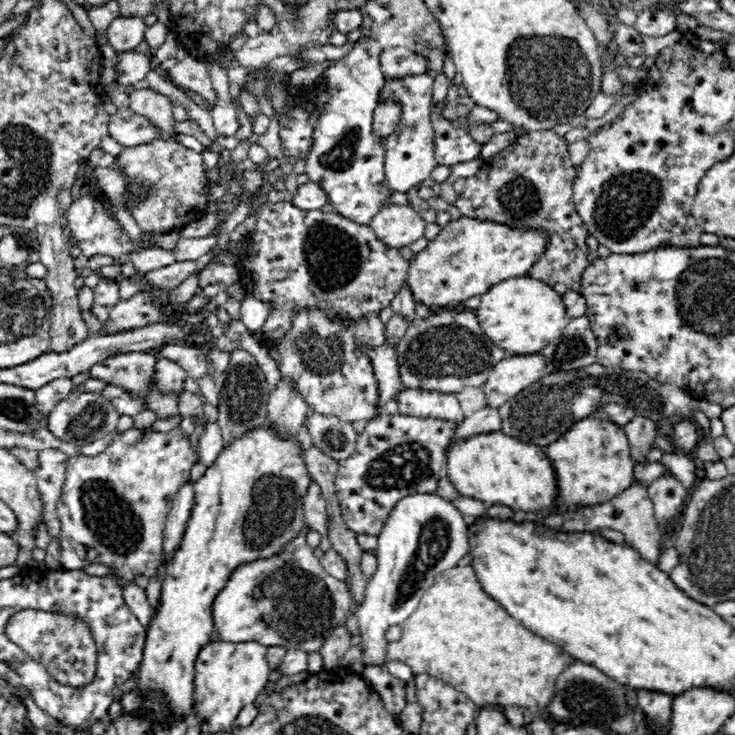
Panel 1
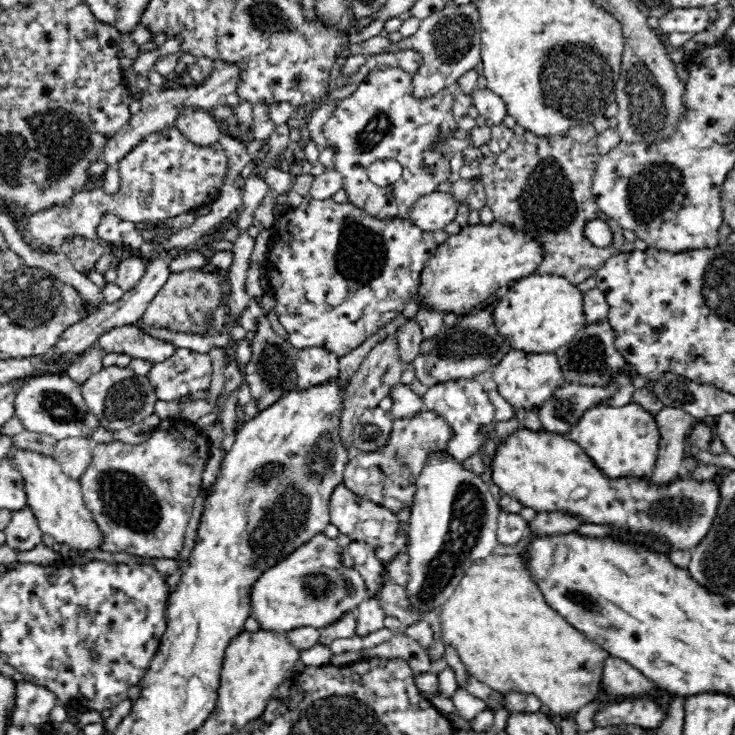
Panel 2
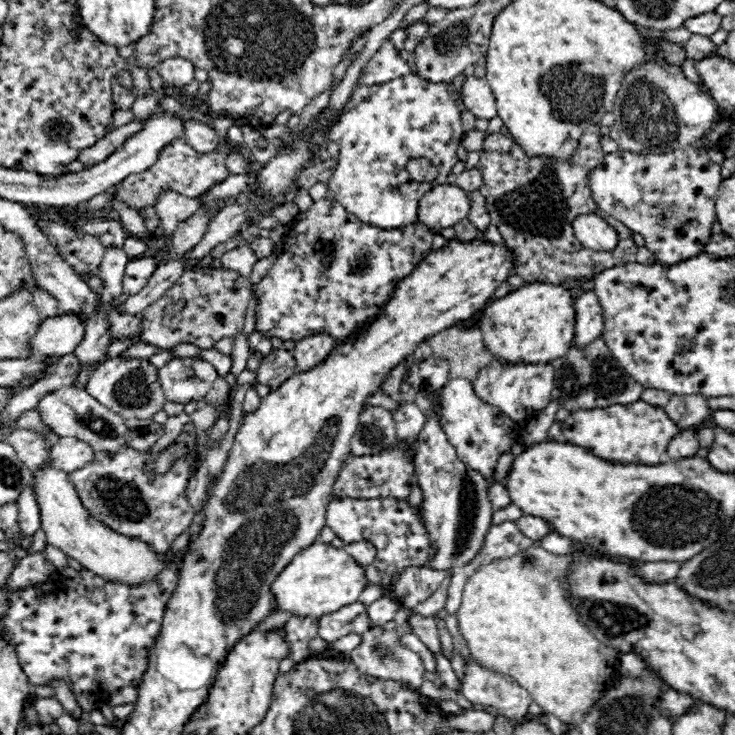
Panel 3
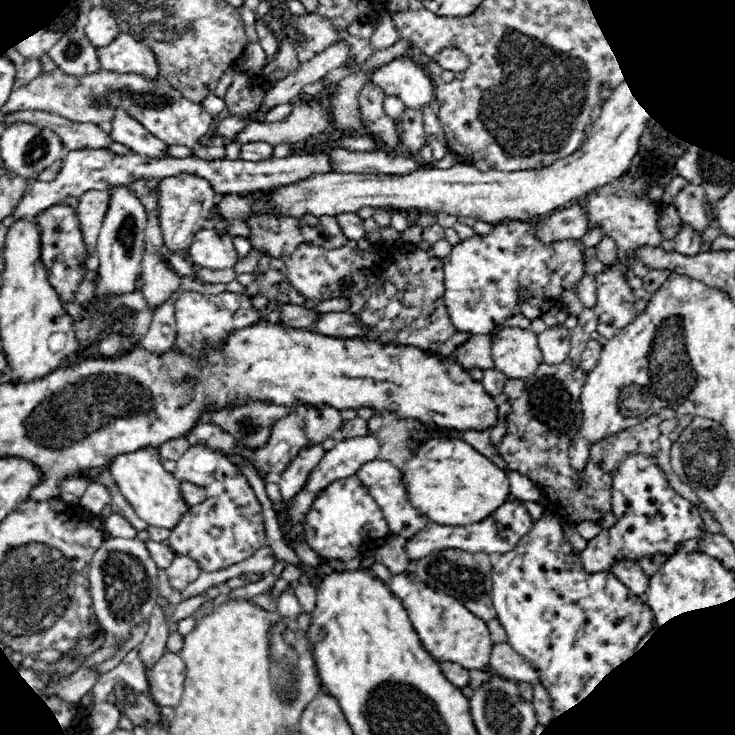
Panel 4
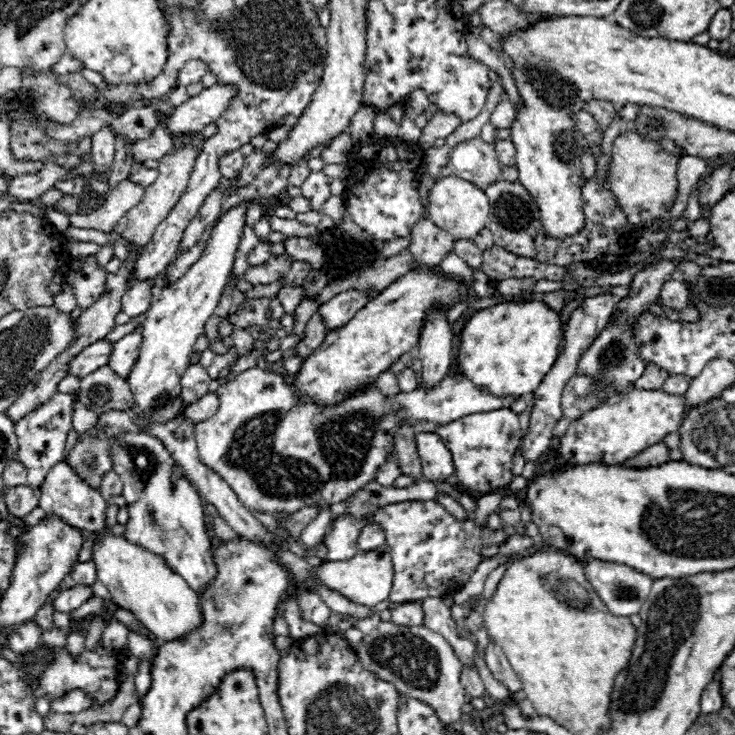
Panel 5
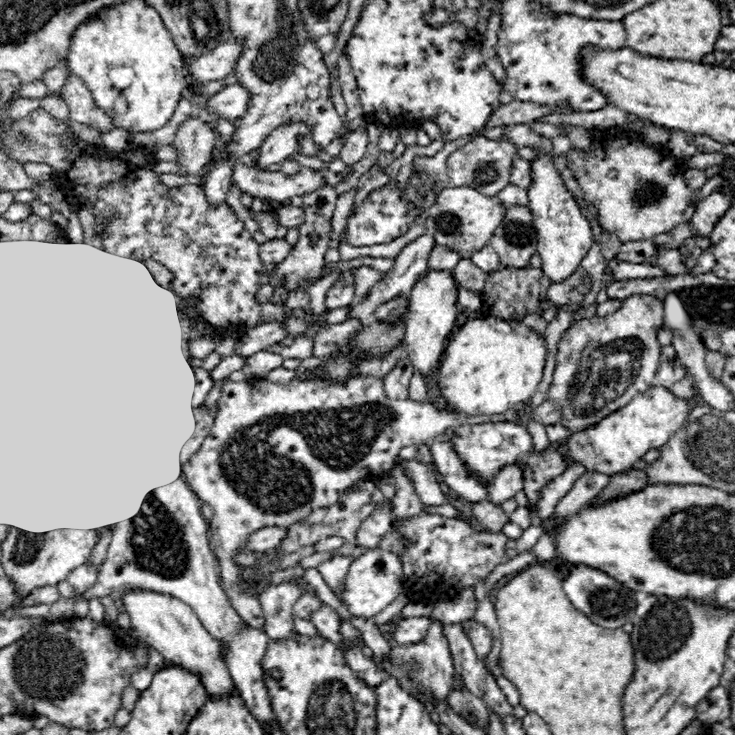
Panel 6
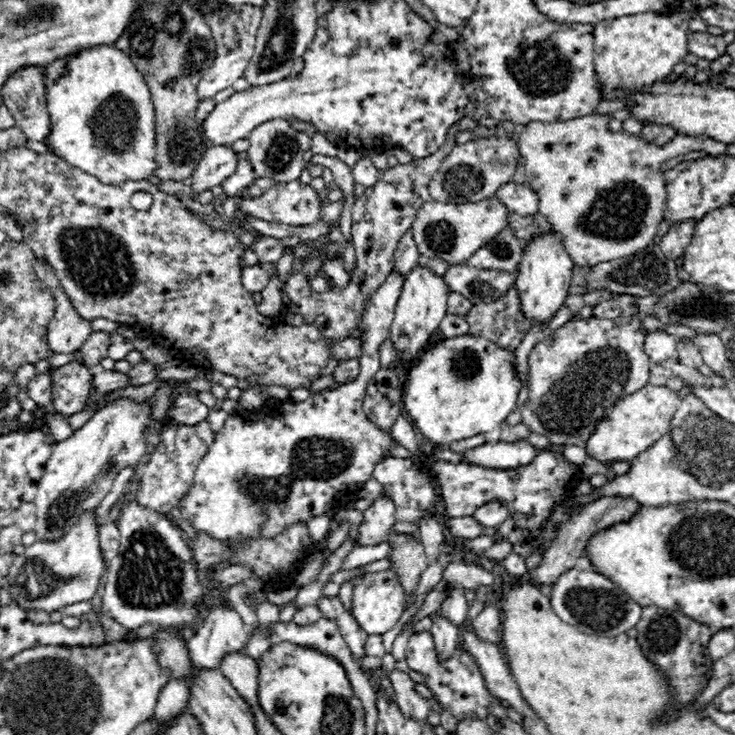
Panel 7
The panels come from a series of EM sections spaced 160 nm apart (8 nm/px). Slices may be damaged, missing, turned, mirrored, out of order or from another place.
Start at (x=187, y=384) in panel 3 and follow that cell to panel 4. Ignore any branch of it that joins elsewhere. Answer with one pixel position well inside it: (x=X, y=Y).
(x=211, y=250)

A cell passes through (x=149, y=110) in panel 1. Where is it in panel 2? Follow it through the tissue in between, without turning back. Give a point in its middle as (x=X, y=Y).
(x=201, y=128)

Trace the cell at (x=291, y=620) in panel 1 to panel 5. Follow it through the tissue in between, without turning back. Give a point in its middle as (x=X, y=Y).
(x=366, y=579)

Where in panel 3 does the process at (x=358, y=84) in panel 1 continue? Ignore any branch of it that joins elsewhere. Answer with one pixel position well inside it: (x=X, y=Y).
(x=382, y=127)

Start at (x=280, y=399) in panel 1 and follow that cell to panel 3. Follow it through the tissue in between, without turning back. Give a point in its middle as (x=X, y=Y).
(x=311, y=351)

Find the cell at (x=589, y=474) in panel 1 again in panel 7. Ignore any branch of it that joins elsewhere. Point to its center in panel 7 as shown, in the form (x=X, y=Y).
(x=637, y=423)

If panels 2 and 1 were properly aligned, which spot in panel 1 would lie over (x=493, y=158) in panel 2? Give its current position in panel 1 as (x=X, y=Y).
(x=467, y=169)

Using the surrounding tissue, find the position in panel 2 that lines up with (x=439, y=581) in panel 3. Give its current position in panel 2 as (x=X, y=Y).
(x=439, y=581)

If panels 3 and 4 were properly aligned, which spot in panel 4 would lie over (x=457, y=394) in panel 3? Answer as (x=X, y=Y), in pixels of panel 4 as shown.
(x=369, y=470)

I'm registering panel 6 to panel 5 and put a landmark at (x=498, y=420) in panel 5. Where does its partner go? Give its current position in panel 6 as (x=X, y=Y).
(x=494, y=431)

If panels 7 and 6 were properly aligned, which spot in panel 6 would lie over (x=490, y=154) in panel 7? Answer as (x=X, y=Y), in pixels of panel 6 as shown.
(x=515, y=141)

